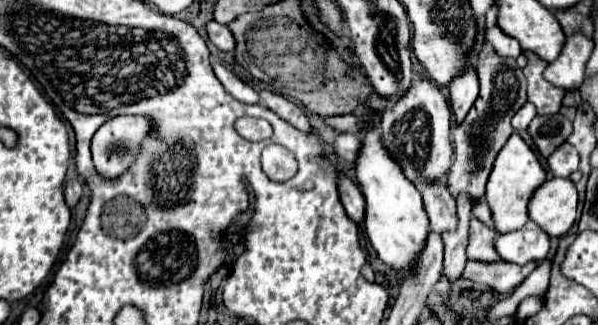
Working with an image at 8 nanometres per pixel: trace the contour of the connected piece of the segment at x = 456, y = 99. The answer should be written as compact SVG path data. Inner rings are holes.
M482 36L476 40L476 48L468 54L468 72L464 76L458 76L456 80L452 80L450 84L450 108L454 114L454 122L456 126L460 126L468 114L468 110L472 108L476 96L478 96L478 80L476 80L476 70L474 70L474 62L476 56L482 48Z

